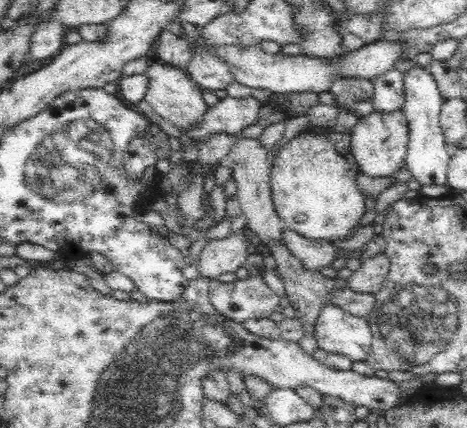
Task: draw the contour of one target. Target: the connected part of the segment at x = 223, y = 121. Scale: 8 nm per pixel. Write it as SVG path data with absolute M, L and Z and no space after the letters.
M229 95L213 106L208 107L201 119L183 134L195 140L194 146L200 146L200 142L216 132L238 136L244 128L258 120L258 110L263 106L252 95L246 98L233 98Z

